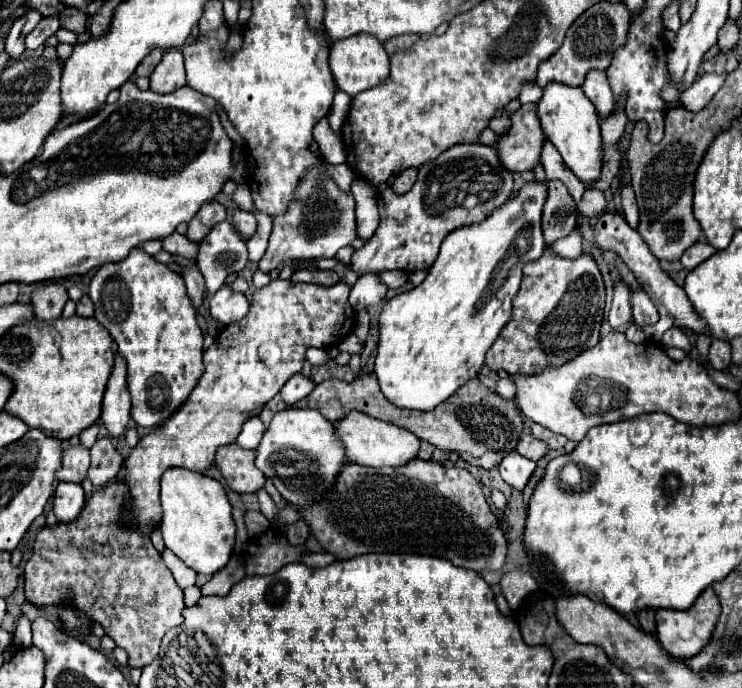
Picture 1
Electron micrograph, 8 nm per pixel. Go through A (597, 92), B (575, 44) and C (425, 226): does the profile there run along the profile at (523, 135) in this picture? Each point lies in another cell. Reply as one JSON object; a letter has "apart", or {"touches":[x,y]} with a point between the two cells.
{"A":"apart","B":"apart","C":{"touches":[500,162]}}

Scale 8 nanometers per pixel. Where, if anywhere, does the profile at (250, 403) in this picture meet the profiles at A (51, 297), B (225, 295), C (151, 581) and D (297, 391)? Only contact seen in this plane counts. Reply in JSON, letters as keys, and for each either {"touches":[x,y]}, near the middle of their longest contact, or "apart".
{"A":"apart","B":{"touches":[242,318]},"C":{"touches":[130,510]},"D":{"touches":[287,380]}}

